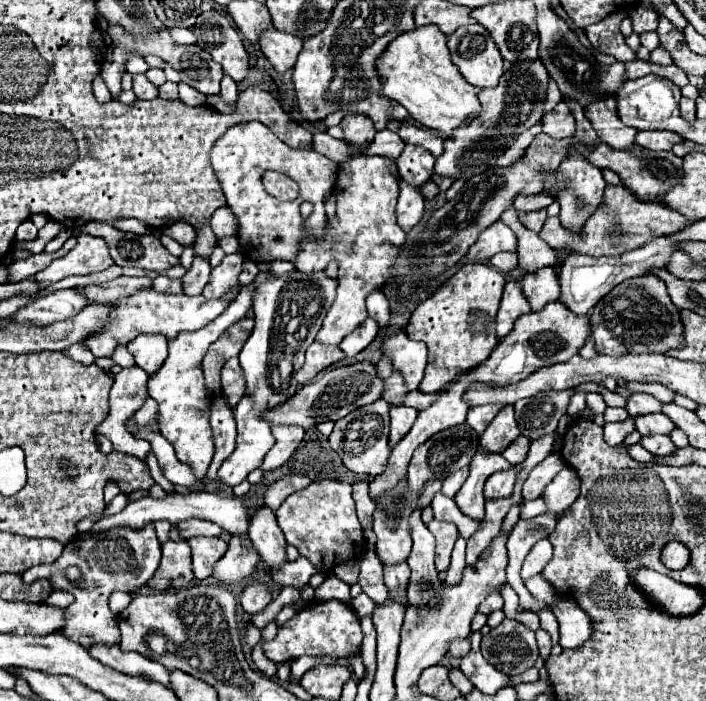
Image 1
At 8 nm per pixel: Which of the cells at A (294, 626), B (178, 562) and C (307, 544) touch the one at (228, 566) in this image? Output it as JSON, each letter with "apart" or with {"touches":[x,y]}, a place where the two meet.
{"A":"apart","B":"apart","C":"apart"}

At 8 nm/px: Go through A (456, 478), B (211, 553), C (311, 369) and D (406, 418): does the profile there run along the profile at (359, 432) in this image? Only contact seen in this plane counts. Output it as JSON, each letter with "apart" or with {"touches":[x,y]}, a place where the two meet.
{"A":"apart","B":"apart","C":"apart","D":{"touches":[389,428]}}

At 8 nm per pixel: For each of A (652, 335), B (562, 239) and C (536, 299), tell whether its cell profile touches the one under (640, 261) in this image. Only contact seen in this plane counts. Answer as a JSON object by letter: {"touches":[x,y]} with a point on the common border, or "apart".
{"A":{"touches":[614,287]},"B":{"touches":[623,253]},"C":{"touches":[560,287]}}

